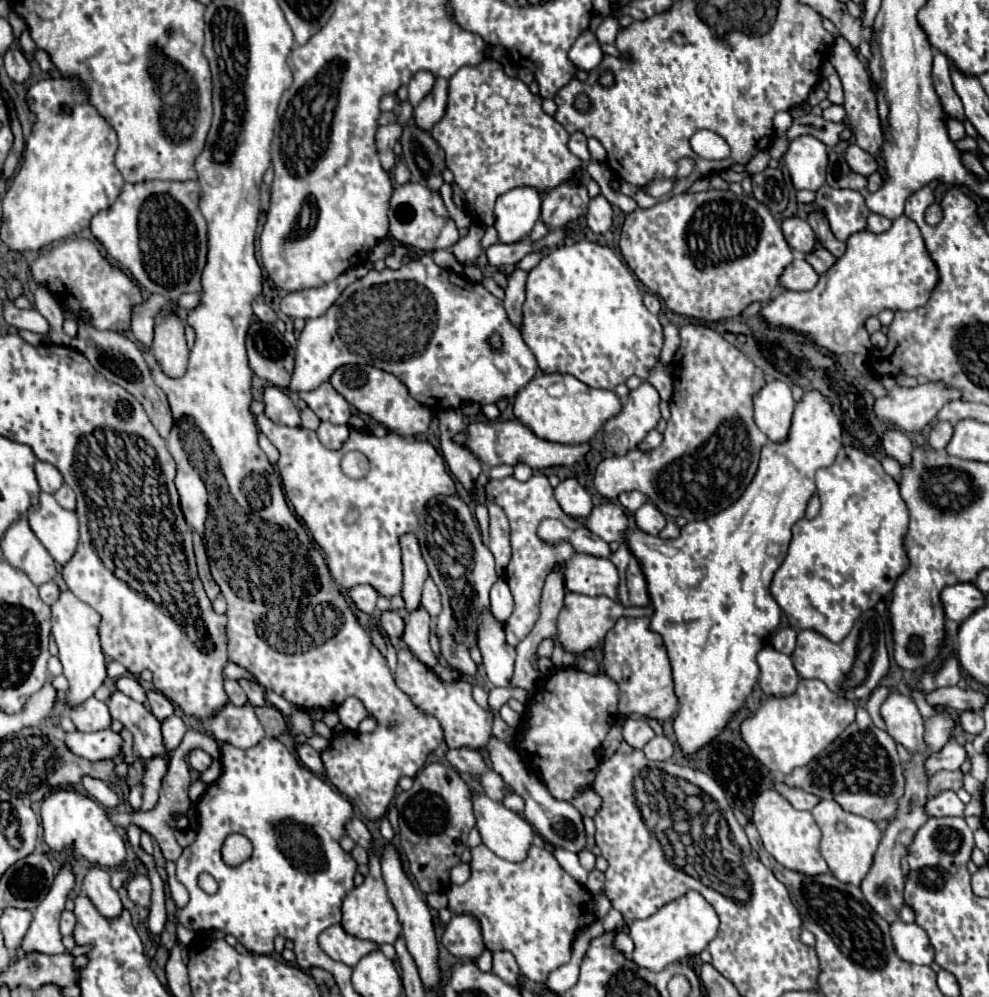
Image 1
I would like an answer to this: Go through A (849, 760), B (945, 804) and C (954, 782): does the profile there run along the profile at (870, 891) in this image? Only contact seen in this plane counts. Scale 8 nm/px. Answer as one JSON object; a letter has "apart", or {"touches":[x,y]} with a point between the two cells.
{"A":{"touches":[901,797]},"B":{"touches":[924,808]},"C":{"touches":[926,787]}}

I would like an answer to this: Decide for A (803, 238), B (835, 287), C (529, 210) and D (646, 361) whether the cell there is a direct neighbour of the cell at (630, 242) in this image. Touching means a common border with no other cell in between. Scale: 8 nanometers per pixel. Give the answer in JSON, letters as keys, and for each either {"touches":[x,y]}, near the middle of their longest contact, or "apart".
{"A":{"touches":[788,244]},"B":{"touches":[772,296]},"C":"apart","D":{"touches":[627,265]}}

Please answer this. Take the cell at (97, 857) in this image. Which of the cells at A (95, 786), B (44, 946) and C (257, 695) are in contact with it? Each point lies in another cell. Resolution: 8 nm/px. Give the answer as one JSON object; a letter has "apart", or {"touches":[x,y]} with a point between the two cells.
{"A":{"touches":[95,799]},"B":{"touches":[72,851]},"C":"apart"}

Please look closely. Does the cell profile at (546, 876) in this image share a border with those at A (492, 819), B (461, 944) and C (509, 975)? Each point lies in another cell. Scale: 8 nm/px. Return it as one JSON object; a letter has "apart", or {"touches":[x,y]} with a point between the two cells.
{"A":{"touches":[505,858]},"B":{"touches":[478,925]},"C":{"touches":[513,956]}}

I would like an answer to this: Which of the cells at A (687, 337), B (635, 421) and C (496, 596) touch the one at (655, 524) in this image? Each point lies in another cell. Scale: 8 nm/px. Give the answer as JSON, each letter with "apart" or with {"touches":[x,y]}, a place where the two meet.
{"A":{"touches":[658,508]},"B":"apart","C":"apart"}

